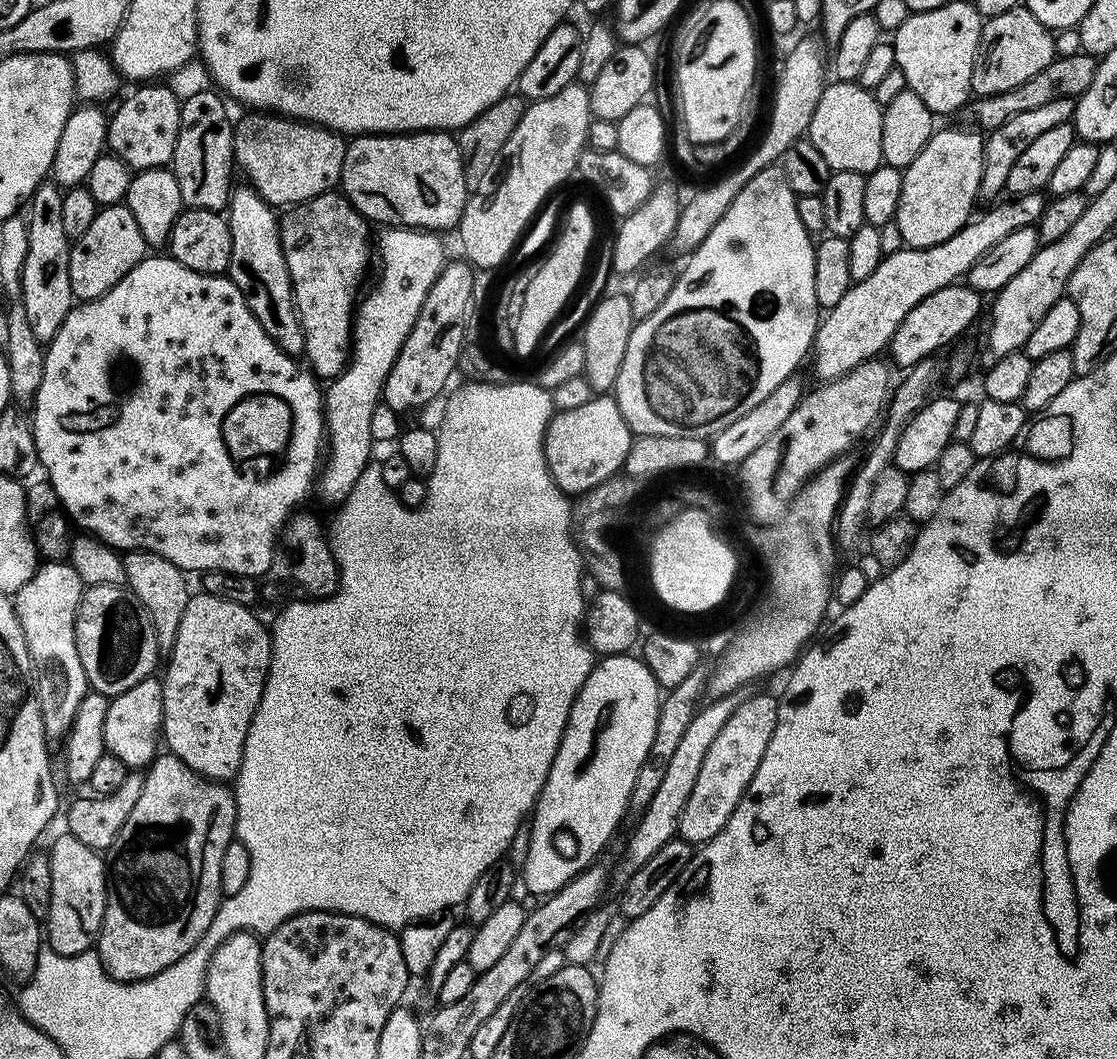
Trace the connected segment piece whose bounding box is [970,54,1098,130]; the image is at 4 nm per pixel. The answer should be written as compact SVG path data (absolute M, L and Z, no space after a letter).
M1087 54L1057 56L1056 59L1050 62L1050 66L1046 66L1046 70L1041 70L1038 74L1034 74L1034 78L1024 82L1022 86L1016 86L1014 90L1006 94L981 96L973 99L970 104L972 116L981 124L981 126L979 125L981 129L991 130L1010 122L1010 118L1015 118L1018 114L1034 110L1038 106L1046 106L1046 102L1054 102L1063 96L1079 98L1090 86L1090 82L1096 73L1097 63L1097 57Z

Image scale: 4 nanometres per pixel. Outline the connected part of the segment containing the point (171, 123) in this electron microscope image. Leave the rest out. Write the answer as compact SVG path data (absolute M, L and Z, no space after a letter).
M148 82L136 86L132 93L116 108L116 113L108 116L108 143L111 155L122 158L129 168L136 172L163 168L171 165L174 154L174 142L178 142L178 126L180 125L181 100L177 98L164 82Z

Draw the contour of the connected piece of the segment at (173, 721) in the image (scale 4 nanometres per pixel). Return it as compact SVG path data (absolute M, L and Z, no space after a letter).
M203 590L189 595L186 602L186 611L182 613L182 622L178 622L178 638L174 638L174 646L172 651L167 653L166 660L168 665L164 668L164 676L162 675L162 714L164 715L164 723L162 725L162 744L171 755L183 762L190 770L194 770L199 776L205 776L208 780L219 780L221 782L235 781L236 775L240 772L240 763L242 762L242 754L246 746L246 734L250 730L250 722L256 713L258 702L262 698L262 690L264 683L268 677L268 667L270 666L270 658L272 657L272 638L266 624L263 624L255 615L253 609L246 606L238 606L238 602L226 602L226 598L218 598L211 596L209 592Z

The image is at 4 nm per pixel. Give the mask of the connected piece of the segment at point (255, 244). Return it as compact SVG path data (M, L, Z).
M250 186L243 187L233 187L232 199L228 201L226 209L226 219L232 235L232 249L226 275L229 280L234 282L234 286L238 286L238 290L242 290L242 294L246 298L246 306L250 306L250 310L259 315L260 325L273 338L281 338L280 336L284 336L288 332L288 316L286 313L280 312L280 308L292 310L295 309L296 303L292 297L292 279L288 273L284 251L280 245L278 216L272 213L275 212L273 205L265 202Z

